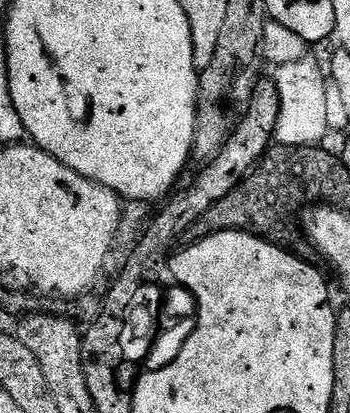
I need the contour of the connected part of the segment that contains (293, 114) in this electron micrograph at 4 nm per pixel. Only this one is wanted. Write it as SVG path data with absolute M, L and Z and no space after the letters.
M312 55L304 56L302 61L290 62L288 65L282 65L275 68L273 80L279 91L279 117L276 122L275 140L281 146L303 147L321 144L325 136L329 136L327 124L327 102L326 102L326 79L327 74L323 71L321 65Z

